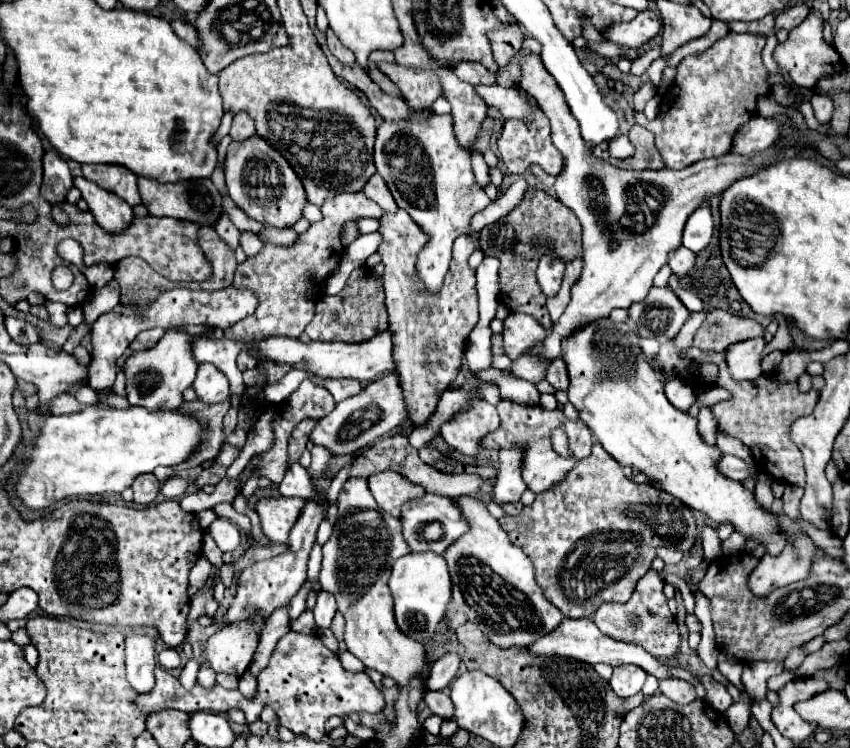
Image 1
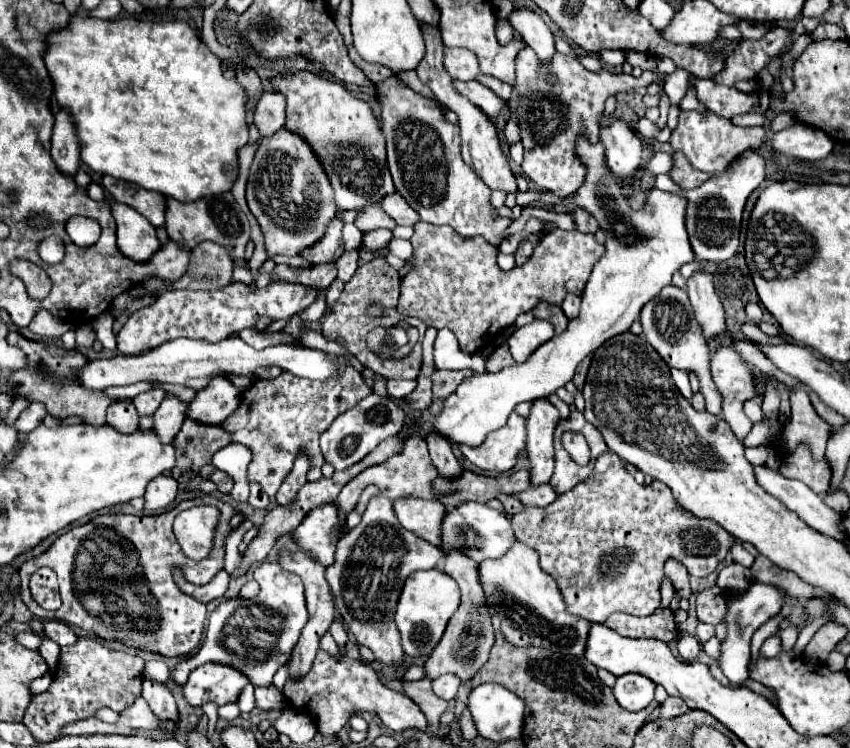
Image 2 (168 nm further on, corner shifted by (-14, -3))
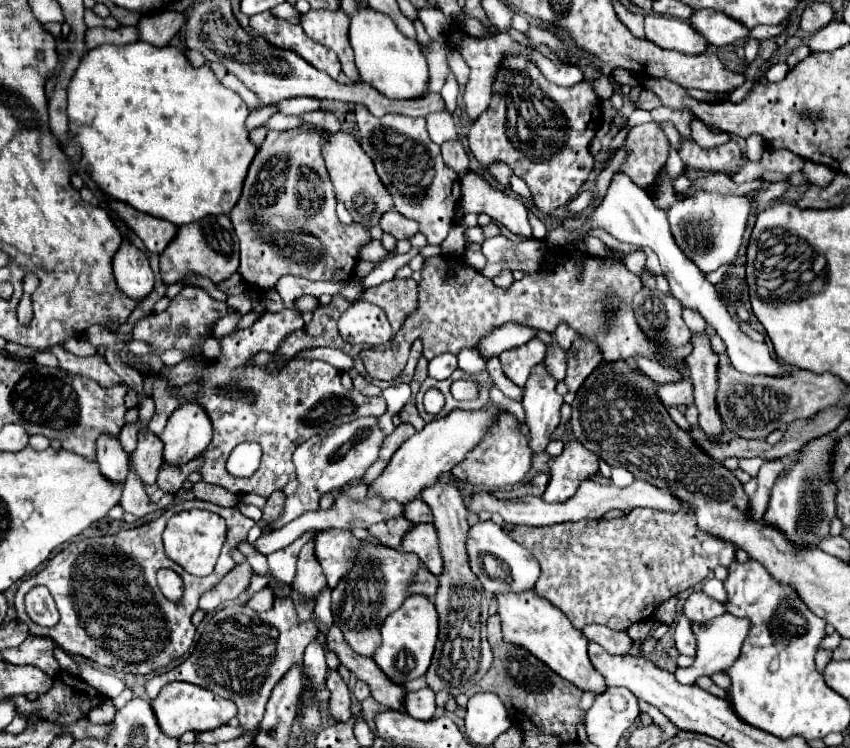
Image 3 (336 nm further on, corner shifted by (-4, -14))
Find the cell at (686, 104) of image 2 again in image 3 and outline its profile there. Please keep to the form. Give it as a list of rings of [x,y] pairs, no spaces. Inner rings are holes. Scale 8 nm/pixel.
[[[698,118],[692,120],[690,128],[692,128],[692,138],[694,138],[694,142],[696,142],[700,148],[716,148],[716,146],[728,142],[728,134],[726,134],[726,132],[722,132],[722,134],[712,134],[712,132],[706,128],[706,124],[702,124]]]

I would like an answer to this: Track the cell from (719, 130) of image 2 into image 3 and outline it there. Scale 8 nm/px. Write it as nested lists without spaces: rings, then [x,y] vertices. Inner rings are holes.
[[[684,140],[680,148],[680,158],[688,168],[708,172],[736,172],[742,162],[736,142],[726,142],[718,148],[704,150],[694,140]]]

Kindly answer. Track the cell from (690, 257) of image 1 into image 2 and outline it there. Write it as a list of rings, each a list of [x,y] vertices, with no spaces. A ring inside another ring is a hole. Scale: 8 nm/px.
[[[698,269],[690,279],[688,279],[688,289],[686,289],[690,303],[694,307],[696,321],[702,325],[706,339],[726,331],[724,323],[724,309],[722,303],[714,291],[712,285],[712,275],[706,269]]]

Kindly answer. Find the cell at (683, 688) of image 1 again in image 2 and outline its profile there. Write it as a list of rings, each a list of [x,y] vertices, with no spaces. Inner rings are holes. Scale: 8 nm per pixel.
[[[668,697],[660,707],[660,717],[670,719],[670,717],[678,717],[688,711],[690,711],[690,707],[686,705],[686,701],[682,701],[682,697]]]

